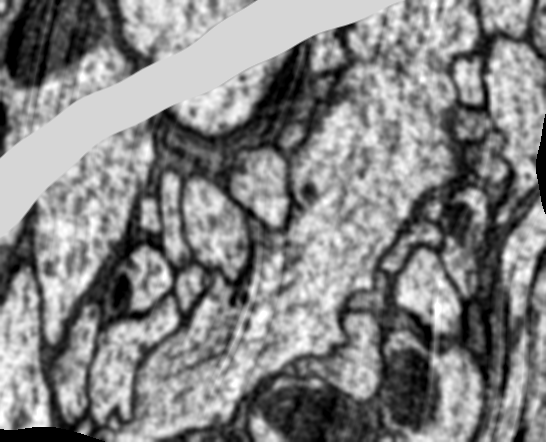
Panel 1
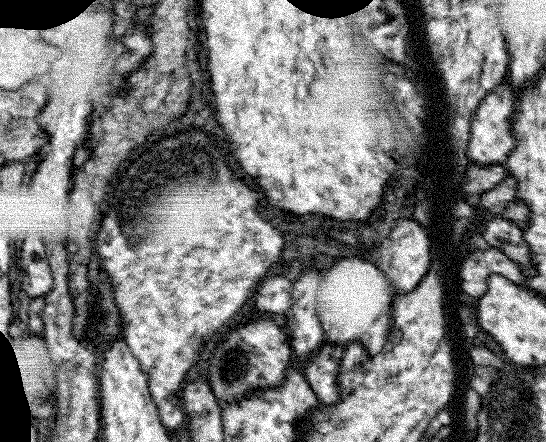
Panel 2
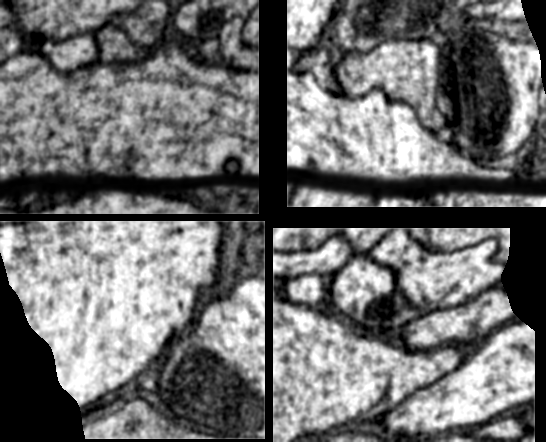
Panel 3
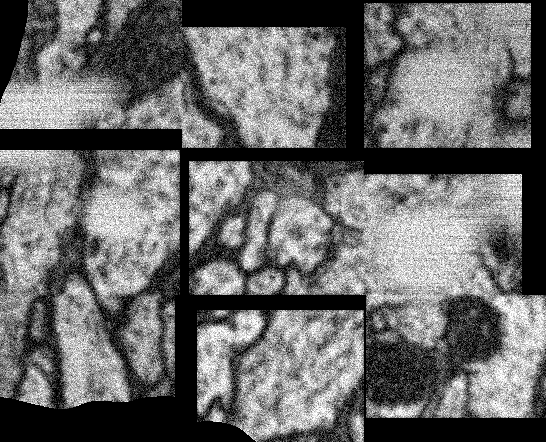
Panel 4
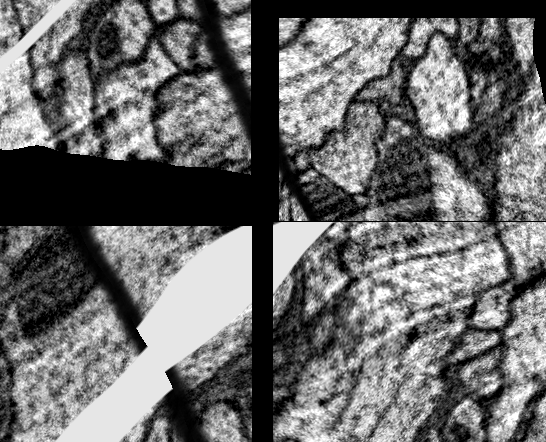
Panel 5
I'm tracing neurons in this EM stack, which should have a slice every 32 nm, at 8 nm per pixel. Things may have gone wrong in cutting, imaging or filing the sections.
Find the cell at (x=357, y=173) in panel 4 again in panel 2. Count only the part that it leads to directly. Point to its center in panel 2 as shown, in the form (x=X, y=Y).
(x=405, y=258)

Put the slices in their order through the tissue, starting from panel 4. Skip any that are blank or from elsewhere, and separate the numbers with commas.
4, 1, 3, 5, 2

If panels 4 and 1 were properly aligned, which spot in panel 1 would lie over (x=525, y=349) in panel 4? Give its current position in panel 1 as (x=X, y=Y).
(x=458, y=420)

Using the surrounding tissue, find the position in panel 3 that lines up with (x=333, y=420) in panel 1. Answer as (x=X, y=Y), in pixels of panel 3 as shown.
(x=470, y=69)

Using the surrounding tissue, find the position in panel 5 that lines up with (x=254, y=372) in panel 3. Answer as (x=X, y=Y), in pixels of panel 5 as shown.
(x=71, y=325)

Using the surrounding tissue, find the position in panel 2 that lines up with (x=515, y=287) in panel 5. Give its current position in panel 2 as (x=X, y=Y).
(x=513, y=83)

